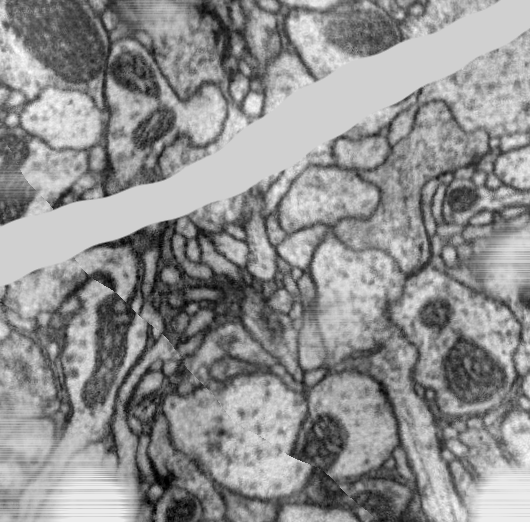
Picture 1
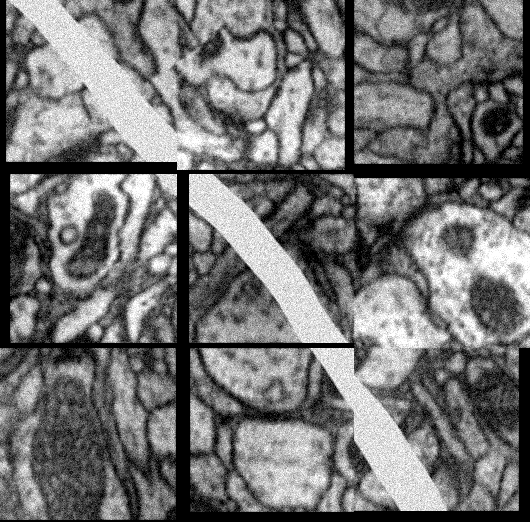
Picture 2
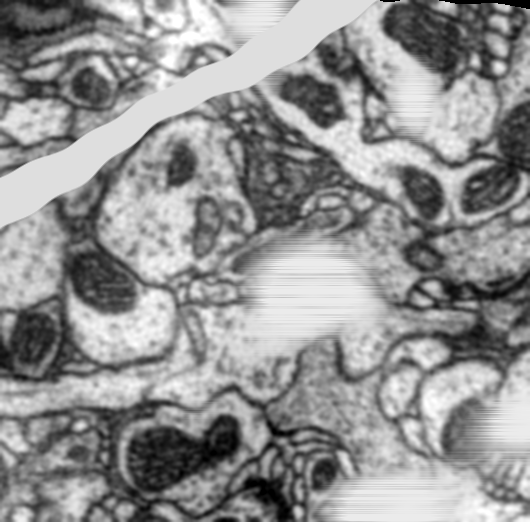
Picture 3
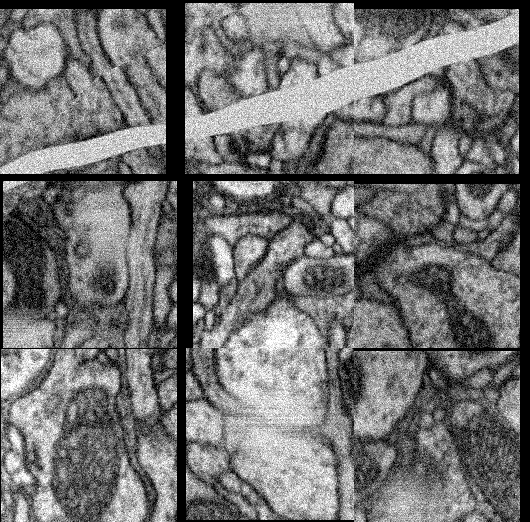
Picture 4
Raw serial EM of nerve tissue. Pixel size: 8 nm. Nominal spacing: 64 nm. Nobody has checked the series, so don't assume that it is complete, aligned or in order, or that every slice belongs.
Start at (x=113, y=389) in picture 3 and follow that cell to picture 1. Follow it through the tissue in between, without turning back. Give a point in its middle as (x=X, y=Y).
(x=355, y=291)

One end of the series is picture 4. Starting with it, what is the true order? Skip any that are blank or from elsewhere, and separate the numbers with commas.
4, 2, 1, 3

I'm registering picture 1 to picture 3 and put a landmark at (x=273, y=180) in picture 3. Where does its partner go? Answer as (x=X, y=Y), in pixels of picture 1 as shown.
(x=179, y=313)

